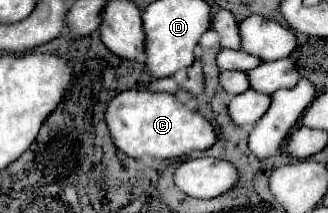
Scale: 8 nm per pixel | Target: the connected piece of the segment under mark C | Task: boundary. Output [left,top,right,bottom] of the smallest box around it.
[106,90,218,158]

